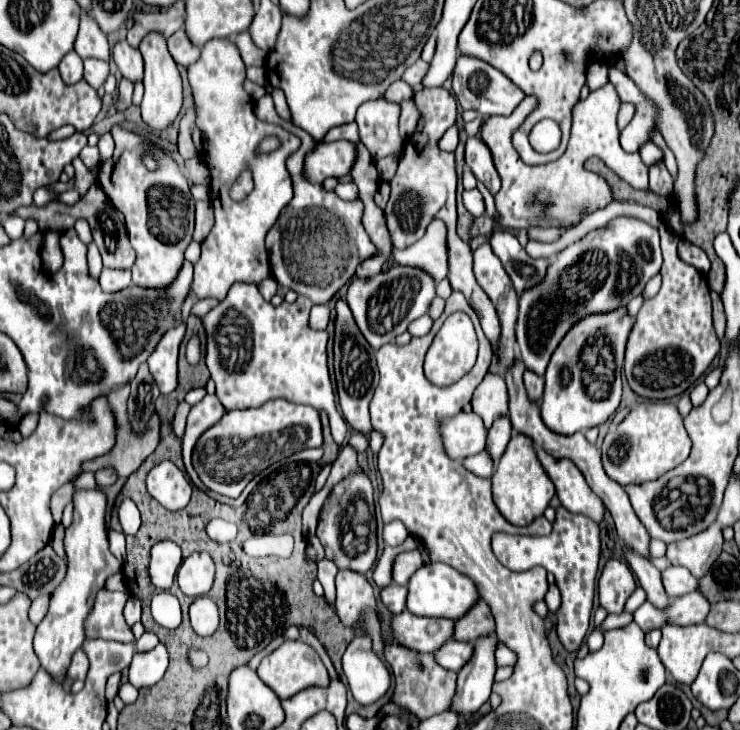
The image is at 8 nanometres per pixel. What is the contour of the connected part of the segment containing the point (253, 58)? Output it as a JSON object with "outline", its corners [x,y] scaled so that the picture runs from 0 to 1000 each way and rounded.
{"outline":[[[324,44],[319,52],[316,52],[316,60],[330,82],[332,90],[357,90],[357,82],[359,82],[359,71],[351,68],[335,44]]]}

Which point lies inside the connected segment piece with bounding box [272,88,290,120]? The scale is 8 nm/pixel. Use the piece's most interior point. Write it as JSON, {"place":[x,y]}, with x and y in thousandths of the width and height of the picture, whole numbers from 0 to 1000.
{"place":[377,138]}

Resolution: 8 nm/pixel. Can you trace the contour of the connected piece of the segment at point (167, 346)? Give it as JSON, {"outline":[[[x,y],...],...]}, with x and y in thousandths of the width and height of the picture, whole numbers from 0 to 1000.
{"outline":[[[235,447],[222,455],[205,488],[200,490],[203,510],[208,512],[211,526],[220,541],[234,537],[241,526],[241,486],[249,455],[251,447]]]}

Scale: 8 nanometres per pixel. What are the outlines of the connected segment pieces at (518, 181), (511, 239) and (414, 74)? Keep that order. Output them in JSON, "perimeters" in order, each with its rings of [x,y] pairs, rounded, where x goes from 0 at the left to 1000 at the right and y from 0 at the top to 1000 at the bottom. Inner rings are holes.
{"perimeters":[[[[816,115],[808,123],[800,123],[792,137],[784,137],[773,151],[773,184],[768,195],[768,205],[759,216],[732,227],[714,227],[703,219],[697,205],[692,203],[692,181],[705,170],[714,153],[724,145],[722,132],[711,132],[689,159],[659,159],[651,167],[649,192],[659,197],[665,208],[668,227],[678,244],[678,258],[668,268],[670,288],[676,290],[673,307],[678,312],[705,312],[735,310],[735,312],[757,312],[757,310],[778,310],[786,293],[800,293],[808,285],[816,285],[827,277],[824,255],[816,244],[808,244],[811,252],[803,258],[803,238],[789,233],[789,222],[797,214],[808,214],[824,233],[830,233],[841,247],[851,249],[859,260],[876,258],[876,230],[868,222],[865,211],[849,211],[838,203],[835,195],[835,173],[832,153],[838,148],[838,134],[827,115]],[[730,274],[730,279],[724,279]]],[[[673,312],[665,318],[659,332],[665,337],[665,345],[676,353],[700,403],[705,403],[705,397],[727,389],[735,381],[741,356],[716,353],[692,318]]],[[[565,82],[562,88],[557,88],[557,90],[549,93],[543,110],[546,110],[549,115],[554,115],[554,118],[568,118],[568,110],[573,107],[573,99],[576,99],[576,96],[578,96],[578,85]]]]}

